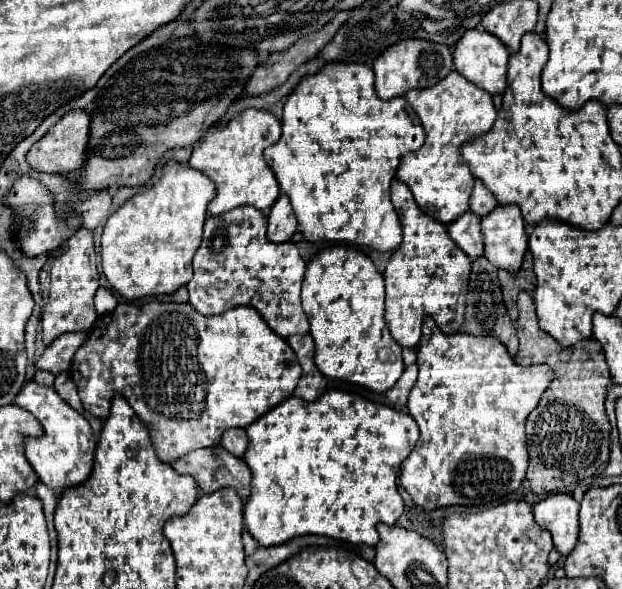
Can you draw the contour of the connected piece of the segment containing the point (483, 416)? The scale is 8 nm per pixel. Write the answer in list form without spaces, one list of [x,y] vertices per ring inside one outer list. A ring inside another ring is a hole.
[[[433,318],[423,320],[417,354],[419,376],[409,394],[407,408],[417,420],[421,436],[409,456],[401,462],[401,486],[423,510],[453,504],[485,506],[515,492],[521,486],[529,464],[525,420],[535,410],[541,394],[553,380],[553,376],[549,376],[549,366],[517,364],[509,356],[503,342],[495,336],[471,336],[463,332],[443,334]]]

